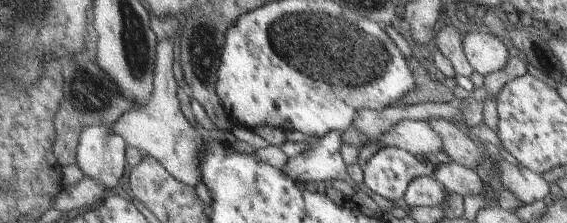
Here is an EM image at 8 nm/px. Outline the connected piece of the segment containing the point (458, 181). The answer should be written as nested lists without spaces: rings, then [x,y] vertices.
[[[456,161],[438,164],[433,176],[446,192],[458,193],[463,197],[478,194],[483,186],[483,181],[476,172]]]

